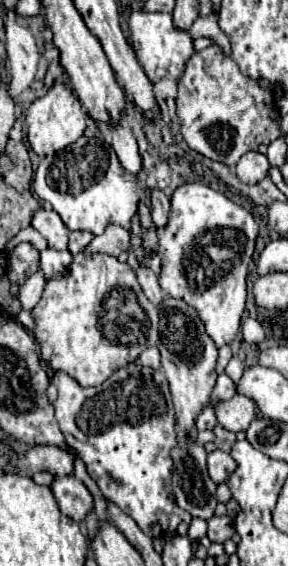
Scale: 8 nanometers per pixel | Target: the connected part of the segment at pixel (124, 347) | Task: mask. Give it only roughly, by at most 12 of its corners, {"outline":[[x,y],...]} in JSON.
{"outline":[[111,255],[73,257],[31,311],[41,359],[107,381],[159,341]]}

